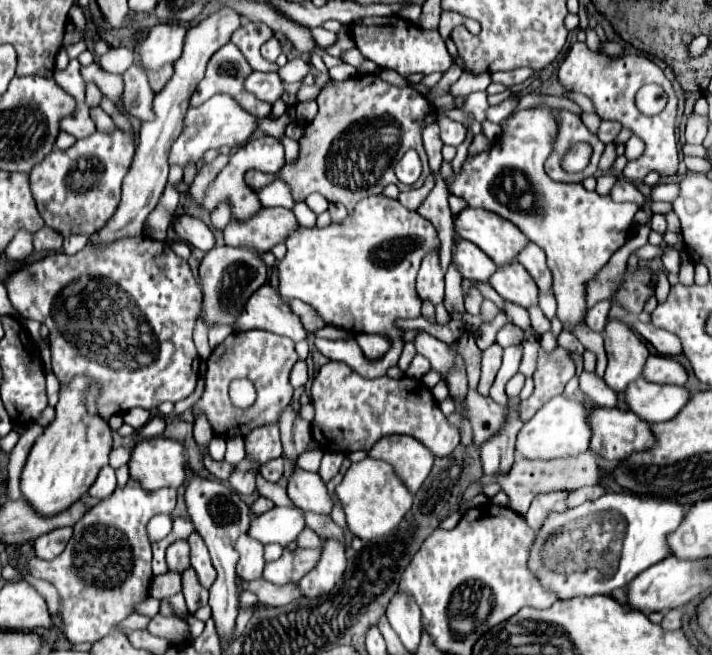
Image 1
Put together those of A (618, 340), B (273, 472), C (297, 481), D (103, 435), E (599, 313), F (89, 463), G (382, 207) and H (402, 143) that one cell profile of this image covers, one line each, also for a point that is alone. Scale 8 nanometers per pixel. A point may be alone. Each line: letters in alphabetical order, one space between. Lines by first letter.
A
B
C
D F
E
G
H

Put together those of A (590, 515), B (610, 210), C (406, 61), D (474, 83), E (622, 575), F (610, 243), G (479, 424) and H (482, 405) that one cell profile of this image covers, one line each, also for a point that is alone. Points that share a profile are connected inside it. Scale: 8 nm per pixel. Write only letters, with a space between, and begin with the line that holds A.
A E
B F
C
D
G H

